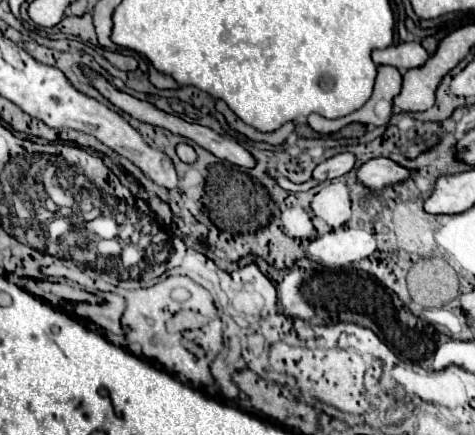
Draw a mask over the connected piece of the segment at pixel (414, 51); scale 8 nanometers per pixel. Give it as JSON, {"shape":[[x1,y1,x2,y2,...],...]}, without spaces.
{"shape":[[401,42,383,50,373,50,371,54,375,64,387,64,387,66,395,66,395,68,417,68,421,64,425,64,425,60,429,58,429,54,425,52,425,48,419,42]]}

